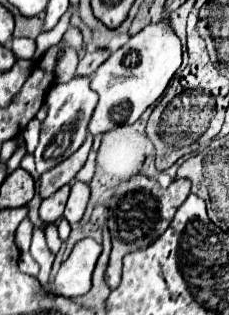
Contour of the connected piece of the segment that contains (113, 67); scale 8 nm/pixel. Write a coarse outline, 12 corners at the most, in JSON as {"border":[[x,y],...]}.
{"border":[[166,23],[86,53],[90,135],[132,125],[182,63]]}

